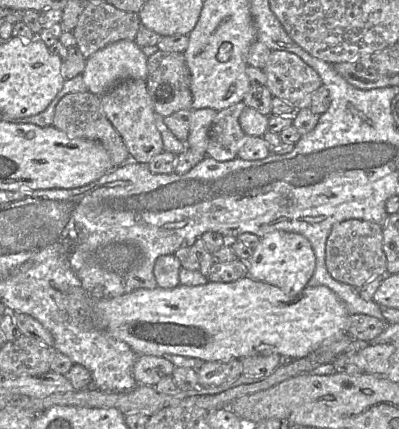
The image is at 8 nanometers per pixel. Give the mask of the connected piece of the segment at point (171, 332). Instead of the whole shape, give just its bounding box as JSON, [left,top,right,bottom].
[95,276,350,362]

